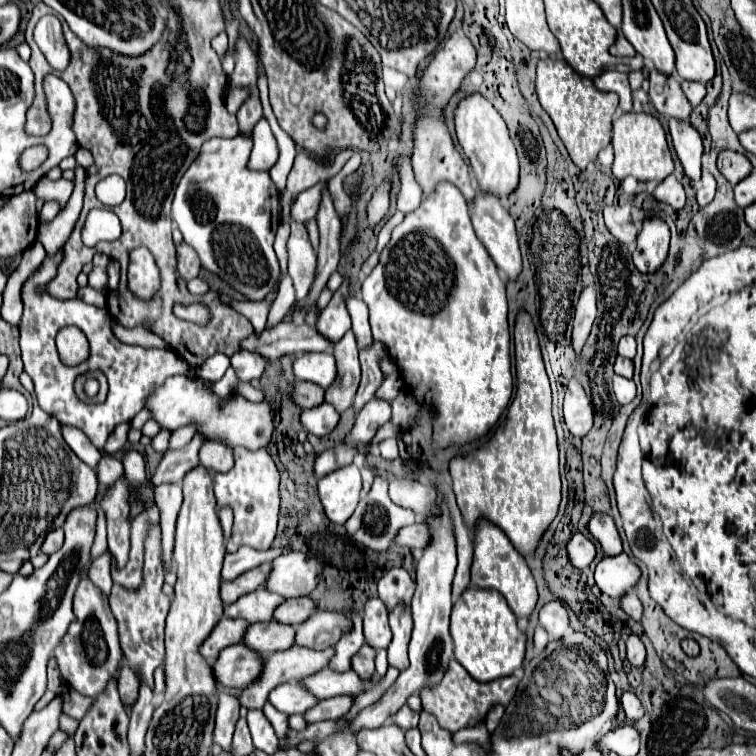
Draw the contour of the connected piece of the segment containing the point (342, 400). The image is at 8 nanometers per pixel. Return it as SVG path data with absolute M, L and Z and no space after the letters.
M346 332L340 342L334 344L334 358L336 358L336 382L328 386L324 392L324 400L330 402L336 412L344 412L352 406L354 394L360 384L360 362L358 362L358 348L356 338L352 332Z

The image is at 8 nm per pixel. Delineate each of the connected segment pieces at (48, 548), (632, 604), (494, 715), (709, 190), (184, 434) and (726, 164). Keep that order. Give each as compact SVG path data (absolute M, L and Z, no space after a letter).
M52 530L48 534L48 538L44 540L44 544L42 544L42 552L44 554L52 554L62 546L62 542L64 542L64 532L62 530Z
M630 590L624 598L620 598L620 604L622 604L622 608L624 608L624 612L626 612L628 616L632 616L634 620L640 622L642 612L644 612L644 606L642 606L642 602L638 600L638 596L636 596L634 590Z
M497 704L490 709L484 721L489 733L492 733L496 729L500 722L500 719L504 715L504 712L505 708L500 704Z
M704 168L704 170L702 170L702 178L700 178L700 186L698 186L698 194L696 194L700 208L704 208L706 204L712 202L714 192L716 192L716 180L714 180L714 176Z
M184 426L184 428L180 428L180 430L176 430L176 432L172 432L170 434L170 442L168 442L168 450L176 450L176 448L182 448L182 446L186 446L190 440L192 440L192 436L196 434L196 430L190 426Z
M724 150L724 152L718 156L718 170L720 170L722 176L734 186L734 184L738 184L742 178L746 178L746 176L750 174L752 164L750 164L750 160L748 160L744 154Z

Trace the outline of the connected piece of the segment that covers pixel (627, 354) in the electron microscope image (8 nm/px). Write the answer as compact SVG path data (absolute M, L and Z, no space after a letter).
M624 336L624 338L620 338L618 354L624 356L624 358L630 358L630 360L636 356L636 340L634 340L634 336Z

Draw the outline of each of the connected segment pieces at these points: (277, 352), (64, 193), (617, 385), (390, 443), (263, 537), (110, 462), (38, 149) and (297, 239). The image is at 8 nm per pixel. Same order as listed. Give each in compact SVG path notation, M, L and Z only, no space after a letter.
M280 322L272 330L264 330L260 336L250 336L242 342L242 348L260 352L268 360L278 360L282 354L304 354L304 352L326 352L332 344L322 338L316 328L296 322Z
M40 178L40 182L36 182L36 186L32 188L36 192L36 196L42 200L42 202L50 202L50 200L56 200L60 204L60 210L66 206L66 202L70 200L70 194L74 190L74 182L70 180L50 180L50 178Z
M614 376L614 394L618 398L618 402L624 406L628 402L634 400L636 396L636 384L628 378L622 378L622 376Z
M396 438L384 440L378 448L380 448L380 456L382 456L382 458L388 458L388 460L396 460L396 458L398 458L398 444L396 444Z
M266 448L260 450L236 450L234 452L234 466L224 474L214 474L214 494L218 508L232 506L234 510L234 526L230 536L230 552L236 552L240 546L252 546L256 550L268 550L274 536L276 536L276 524L278 524L278 484L280 474L276 470L274 460L266 452Z
M104 454L100 458L98 466L96 466L96 474L98 474L98 482L102 486L110 486L110 484L114 484L124 474L124 466L114 456Z
M32 146L22 154L20 166L24 170L34 170L38 164L42 164L46 160L46 156L48 156L48 150L44 146Z
M292 224L288 236L288 274L296 288L296 300L302 302L316 276L316 252L308 240L304 224Z

